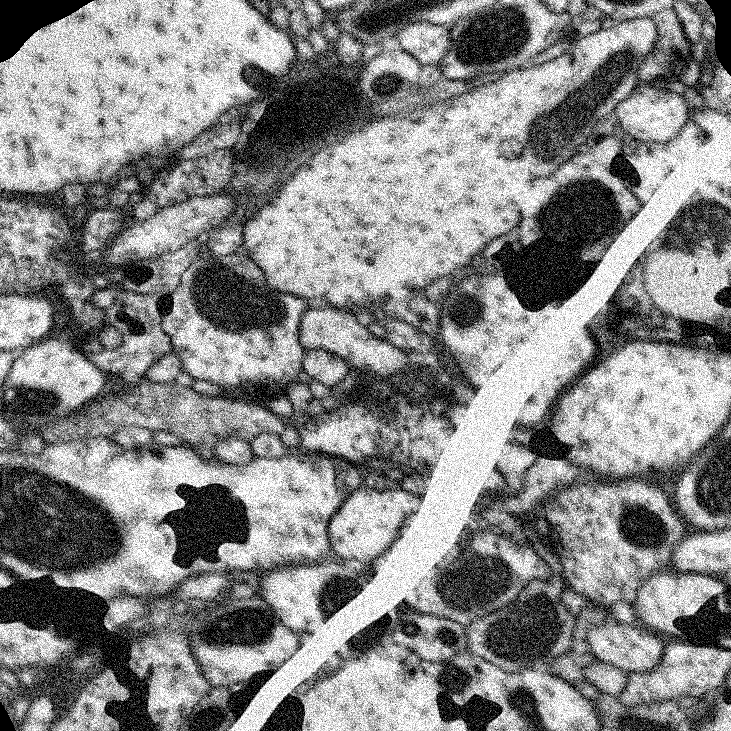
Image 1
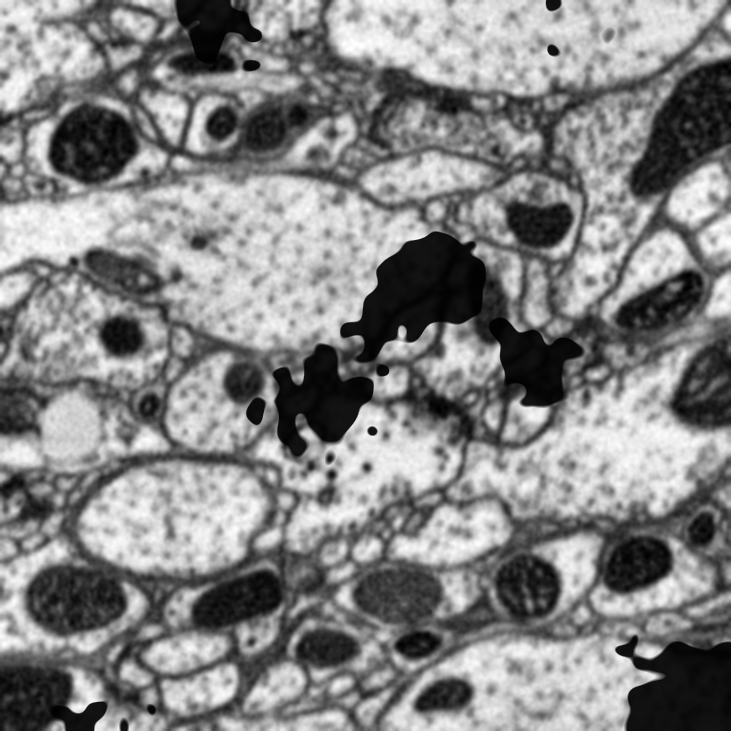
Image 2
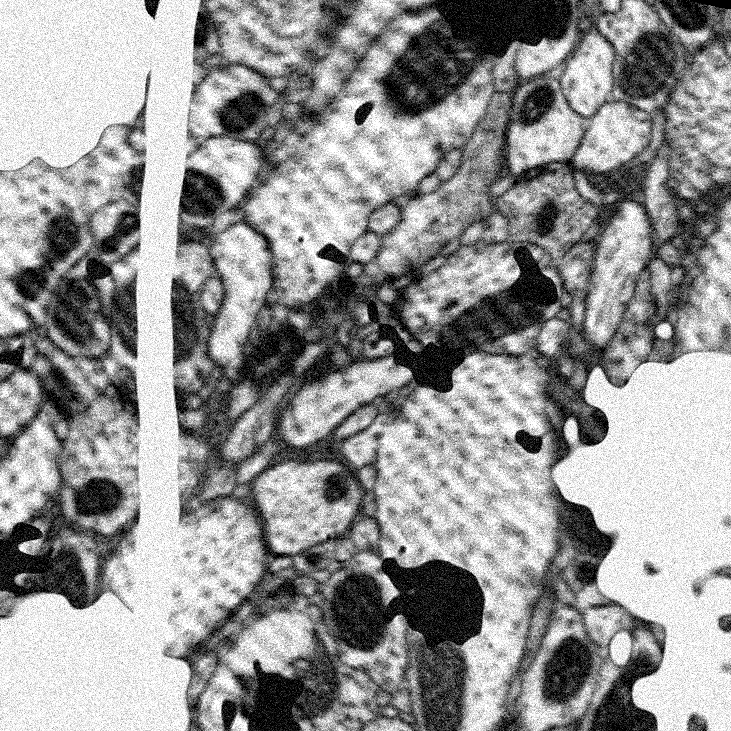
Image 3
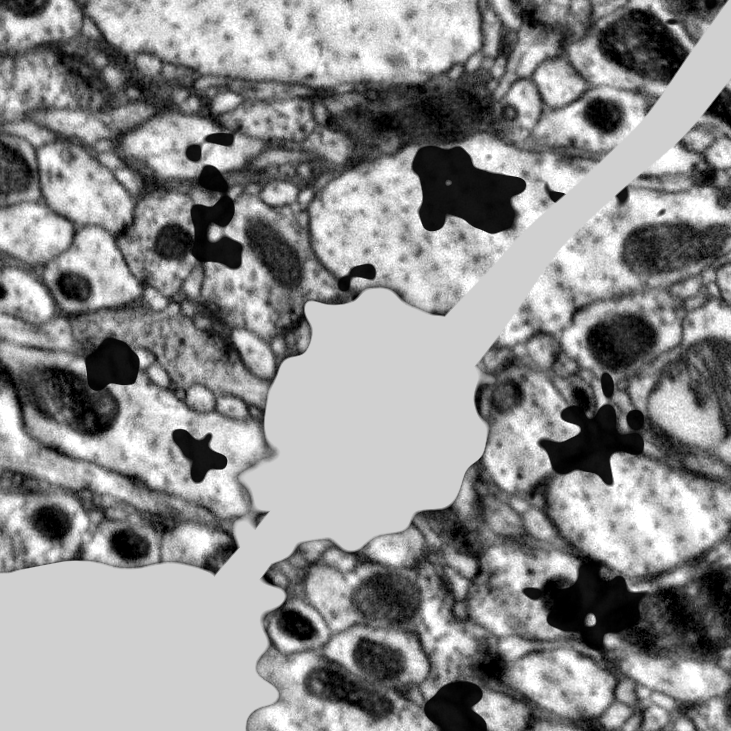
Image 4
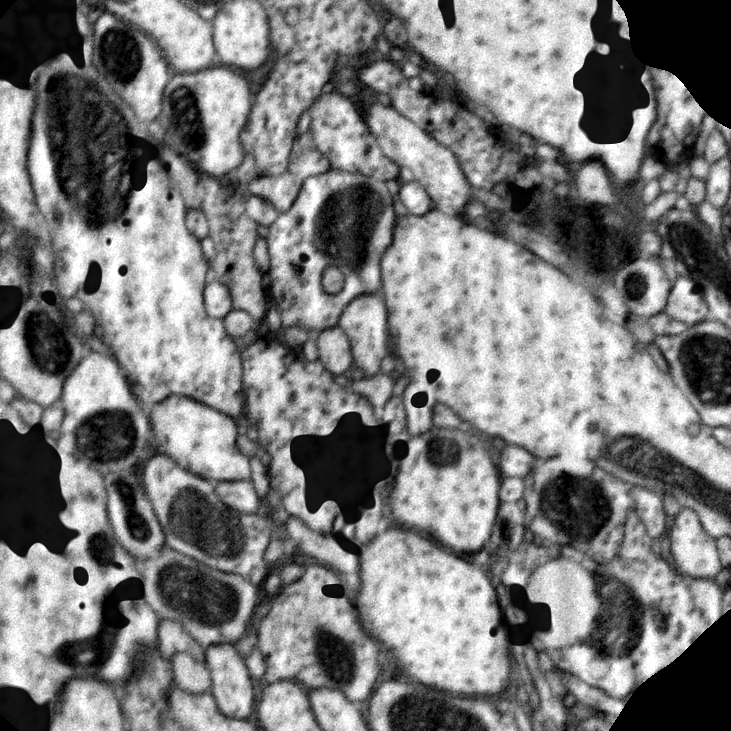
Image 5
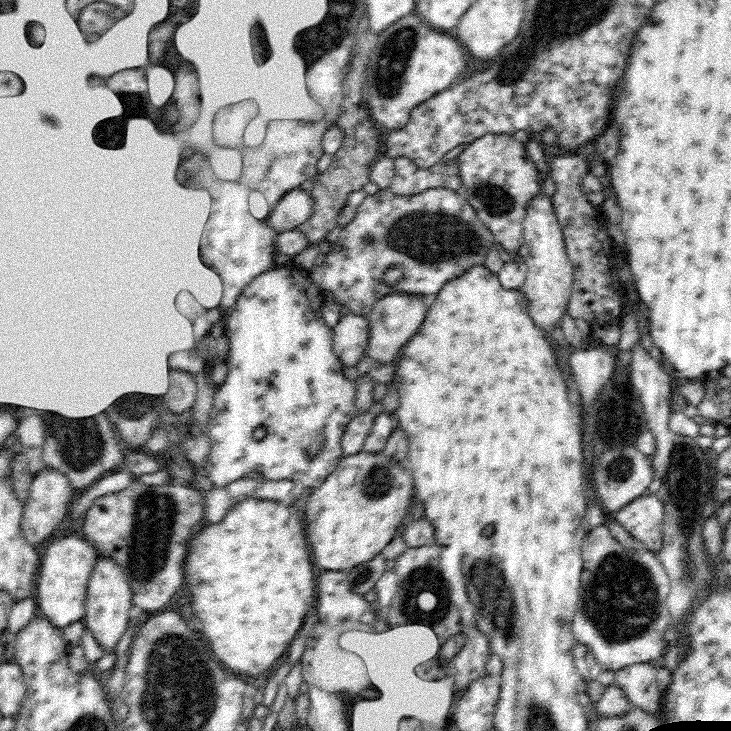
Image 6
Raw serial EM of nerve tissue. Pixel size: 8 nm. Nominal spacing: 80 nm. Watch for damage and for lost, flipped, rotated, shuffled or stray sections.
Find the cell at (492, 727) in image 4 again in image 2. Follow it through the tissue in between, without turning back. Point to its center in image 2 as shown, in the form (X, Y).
(284, 682)

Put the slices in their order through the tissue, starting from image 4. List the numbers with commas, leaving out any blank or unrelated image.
4, 3, 1, 5, 6, 2

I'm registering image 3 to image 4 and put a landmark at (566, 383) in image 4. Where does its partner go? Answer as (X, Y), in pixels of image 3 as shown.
(335, 546)

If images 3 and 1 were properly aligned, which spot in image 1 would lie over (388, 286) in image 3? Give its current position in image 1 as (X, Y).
(278, 401)

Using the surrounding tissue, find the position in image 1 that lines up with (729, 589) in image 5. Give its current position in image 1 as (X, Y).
(703, 102)

